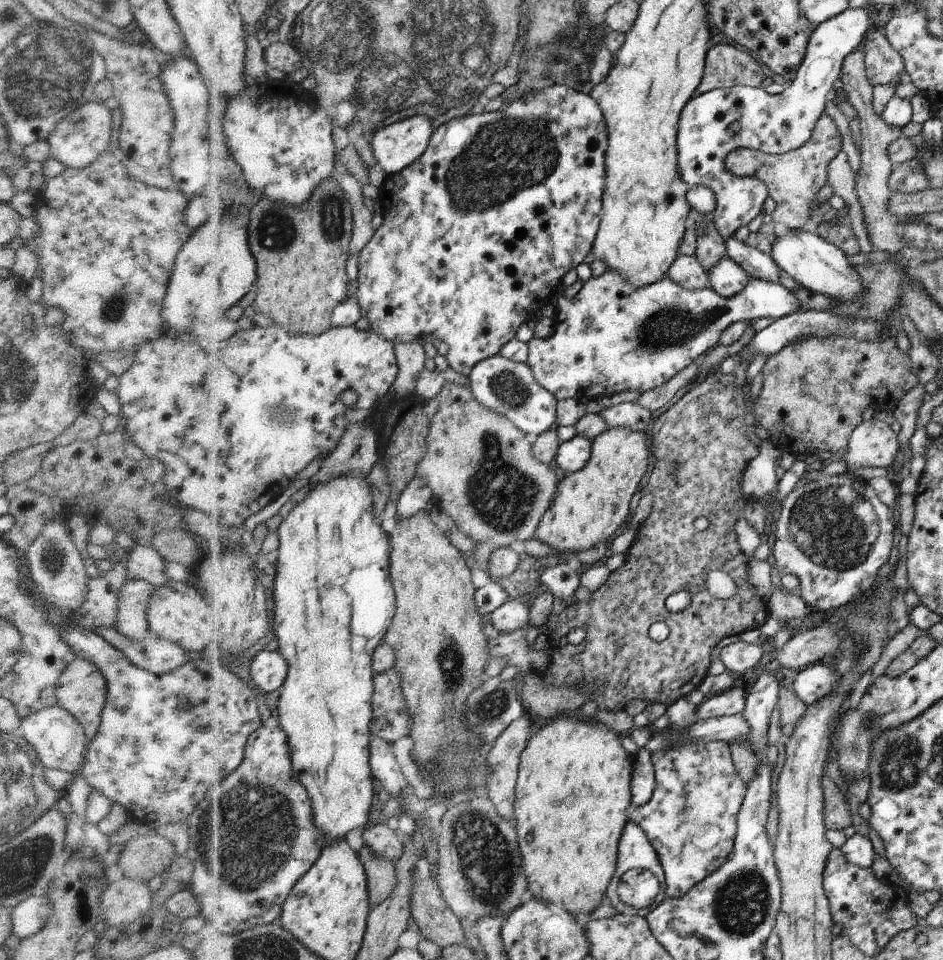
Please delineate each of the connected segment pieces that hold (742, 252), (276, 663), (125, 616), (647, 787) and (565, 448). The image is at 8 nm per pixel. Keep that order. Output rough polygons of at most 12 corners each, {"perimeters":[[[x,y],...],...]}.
{"perimeters":[[[730,237],[727,256],[751,277],[779,282],[781,268],[772,255]],[[258,652],[244,668],[264,694],[285,686],[290,672],[280,652]],[[126,578],[118,591],[120,634],[149,636],[147,608],[155,587]],[[641,748],[634,757],[632,804],[652,798],[655,770],[651,752]],[[576,435],[558,447],[553,464],[569,475],[584,468],[592,440]]]}

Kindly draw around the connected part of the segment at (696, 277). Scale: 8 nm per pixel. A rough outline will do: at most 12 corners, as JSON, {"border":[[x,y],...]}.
{"border":[[678,254],[667,276],[686,290],[706,286],[694,255]]}

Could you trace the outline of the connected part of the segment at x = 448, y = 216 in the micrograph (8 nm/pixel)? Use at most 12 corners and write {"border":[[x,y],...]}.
{"border":[[546,87],[381,189],[372,330],[465,377],[600,228],[606,125]]}

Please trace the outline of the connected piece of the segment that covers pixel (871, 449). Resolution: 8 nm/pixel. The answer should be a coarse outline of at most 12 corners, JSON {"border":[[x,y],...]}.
{"border":[[862,420],[852,431],[848,467],[890,467],[898,452],[894,430]]}

